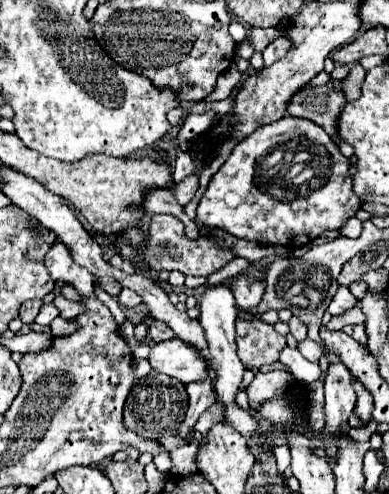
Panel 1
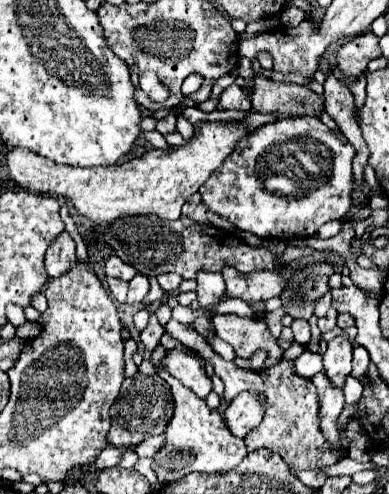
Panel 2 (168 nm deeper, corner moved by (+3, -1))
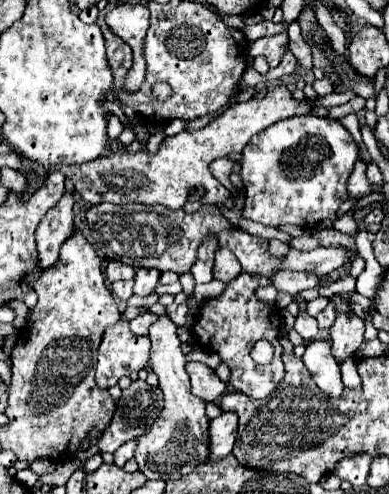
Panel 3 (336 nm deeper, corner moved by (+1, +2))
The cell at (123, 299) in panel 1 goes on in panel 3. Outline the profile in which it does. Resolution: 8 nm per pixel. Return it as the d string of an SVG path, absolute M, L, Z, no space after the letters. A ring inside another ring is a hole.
M139 268L137 276L135 276L133 292L137 296L149 296L155 290L155 286L159 284L159 276L161 276L161 272L155 268Z

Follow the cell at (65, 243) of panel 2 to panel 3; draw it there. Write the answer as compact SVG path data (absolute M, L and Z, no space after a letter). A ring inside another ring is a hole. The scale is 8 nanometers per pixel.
M65 192L59 200L59 204L55 204L55 208L51 208L47 212L47 216L39 222L37 232L35 232L35 242L37 242L37 256L39 256L39 268L47 270L55 264L55 260L59 258L59 248L61 244L73 234L73 194Z

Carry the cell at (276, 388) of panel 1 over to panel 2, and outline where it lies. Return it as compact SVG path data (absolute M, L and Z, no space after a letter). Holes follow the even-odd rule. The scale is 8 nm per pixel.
M243 391L241 395L237 395L237 399L233 399L233 403L229 403L223 417L233 435L245 437L251 429L255 429L261 423L263 413L265 413L265 395Z

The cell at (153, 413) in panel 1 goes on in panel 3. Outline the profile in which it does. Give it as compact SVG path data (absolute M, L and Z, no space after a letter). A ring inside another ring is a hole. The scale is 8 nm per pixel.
M135 380L117 402L111 424L99 438L99 450L113 454L121 444L141 436L163 408L163 392L151 388L145 380Z

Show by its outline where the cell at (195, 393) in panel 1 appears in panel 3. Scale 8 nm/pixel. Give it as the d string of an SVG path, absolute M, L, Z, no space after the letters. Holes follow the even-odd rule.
M135 440L127 442L125 446L119 446L115 452L113 452L113 464L117 464L119 468L133 458L133 450L135 450Z

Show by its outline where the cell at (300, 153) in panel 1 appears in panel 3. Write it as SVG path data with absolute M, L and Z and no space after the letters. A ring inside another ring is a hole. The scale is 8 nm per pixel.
M313 114L271 124L271 128L255 134L243 152L241 178L247 186L245 218L267 226L295 224L313 228L317 222L335 216L347 200L347 180L359 160L359 150L343 124ZM309 138L317 138L317 146L307 146Z

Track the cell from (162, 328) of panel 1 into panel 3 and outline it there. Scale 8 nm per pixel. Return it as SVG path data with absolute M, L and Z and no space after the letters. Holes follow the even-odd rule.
M145 312L145 314L139 314L137 318L133 318L133 320L129 322L129 328L131 328L133 334L137 334L137 336L145 336L147 330L149 330L149 326L151 326L155 320L157 320L155 314Z

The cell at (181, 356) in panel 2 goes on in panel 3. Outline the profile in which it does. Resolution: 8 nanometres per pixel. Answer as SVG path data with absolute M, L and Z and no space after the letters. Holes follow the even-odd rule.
M189 362L187 374L191 378L191 392L205 402L217 402L227 390L227 384L205 364Z

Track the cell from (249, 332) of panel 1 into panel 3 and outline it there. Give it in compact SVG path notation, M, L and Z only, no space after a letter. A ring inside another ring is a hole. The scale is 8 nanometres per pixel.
M241 272L235 280L231 280L231 284L225 286L221 296L211 298L205 304L201 304L201 310L199 310L201 318L197 316L197 322L191 328L195 338L197 340L201 338L203 346L213 350L229 366L229 370L231 370L229 384L237 392L245 392L251 398L269 396L277 388L277 384L281 382L283 372L285 372L283 362L281 362L283 348L279 344L281 314L275 306L269 306L255 296L255 288L269 286L269 284L271 284L271 280L267 276L247 276L247 272ZM261 338L269 340L275 348L271 364L265 364L265 366L255 364L249 356L253 344Z

